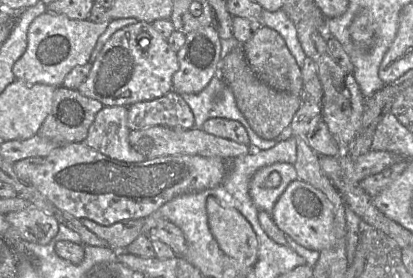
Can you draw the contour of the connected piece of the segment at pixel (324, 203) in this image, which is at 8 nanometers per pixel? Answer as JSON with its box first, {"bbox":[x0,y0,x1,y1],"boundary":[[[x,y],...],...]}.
{"bbox":[270,181,335,252],"boundary":[[[292,181],[275,203],[270,215],[284,234],[307,249],[320,252],[335,243],[333,206],[321,191],[304,181]]]}

